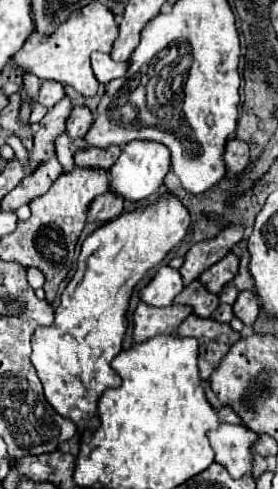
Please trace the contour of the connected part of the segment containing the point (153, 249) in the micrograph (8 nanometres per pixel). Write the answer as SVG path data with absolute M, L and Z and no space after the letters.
M177 197L161 199L153 207L145 207L145 211L139 209L133 213L123 213L117 219L109 221L107 225L99 227L81 245L75 277L69 281L61 297L61 305L55 311L53 325L35 329L31 337L31 347L33 347L31 365L35 367L37 377L43 385L45 399L61 417L71 419L79 431L85 431L89 427L91 429L99 427L97 401L105 389L119 387L121 383L121 377L111 369L111 361L121 351L121 341L127 329L125 311L133 287L149 269L159 265L165 259L165 255L185 237L187 227L189 227L189 213Z

